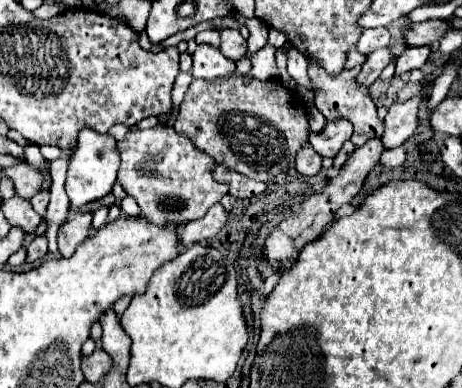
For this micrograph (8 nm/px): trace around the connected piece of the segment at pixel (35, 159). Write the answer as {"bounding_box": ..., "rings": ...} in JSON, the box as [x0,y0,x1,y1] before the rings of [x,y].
{"bounding_box":[24,143,47,169],"rings":[[[32,143],[24,147],[25,160],[30,164],[35,165],[38,169],[43,169],[47,160],[42,156],[37,147],[36,144]]]}

